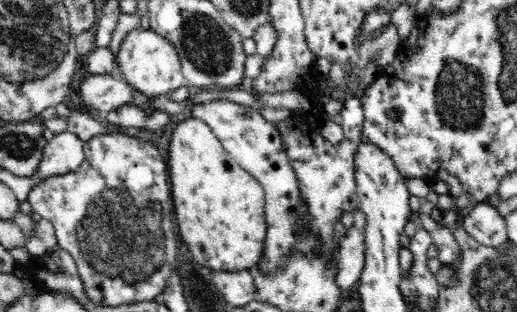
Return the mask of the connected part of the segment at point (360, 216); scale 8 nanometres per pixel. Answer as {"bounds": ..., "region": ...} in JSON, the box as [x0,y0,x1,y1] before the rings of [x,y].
{"bounds":[338,210,365,290],"region":[[[358,210],[353,213],[353,224],[346,232],[340,244],[340,270],[338,270],[338,285],[344,290],[360,280],[365,264],[365,214]]]}

